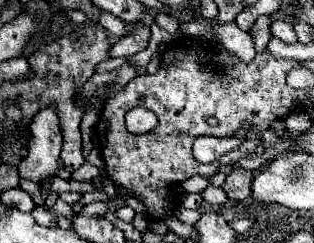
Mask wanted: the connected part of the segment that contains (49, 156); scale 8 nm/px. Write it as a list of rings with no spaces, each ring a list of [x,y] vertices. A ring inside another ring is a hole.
[[[54,107],[40,109],[32,123],[30,123],[30,153],[22,161],[18,173],[24,179],[40,181],[46,177],[64,177],[70,179],[70,171],[62,171],[58,167],[60,147],[62,147],[62,133],[60,133],[60,119]]]

